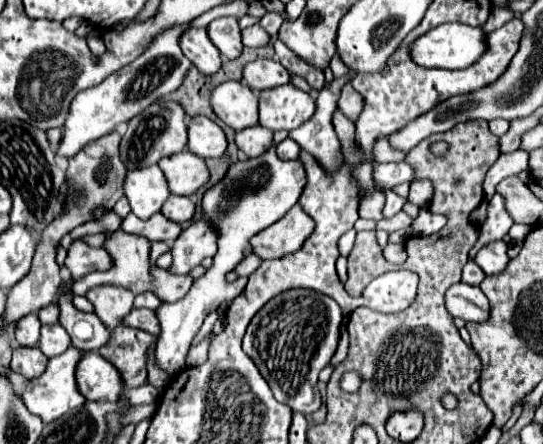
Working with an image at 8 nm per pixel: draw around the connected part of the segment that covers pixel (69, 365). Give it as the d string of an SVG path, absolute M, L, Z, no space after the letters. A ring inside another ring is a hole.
M70 347L66 353L62 353L62 355L54 357L54 359L50 359L46 371L44 371L40 377L32 379L32 381L28 383L28 387L24 389L24 393L22 393L24 405L28 407L30 413L38 415L44 423L56 421L58 417L62 417L64 413L68 413L70 409L76 409L78 405L82 405L82 403L86 401L86 399L80 395L80 391L78 391L78 387L76 387L76 377L74 377L76 363L80 361L80 357L82 357L82 351Z

